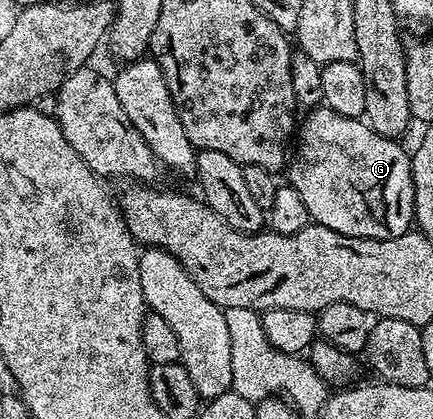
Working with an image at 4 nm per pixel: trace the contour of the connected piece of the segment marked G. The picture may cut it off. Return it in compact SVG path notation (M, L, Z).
M323 104L311 109L306 123L296 134L298 147L293 147L288 162L288 184L300 192L311 219L332 232L357 238L395 238L407 233L415 225L414 177L410 167L412 158L401 141L380 136L362 118L345 118L340 112Z

